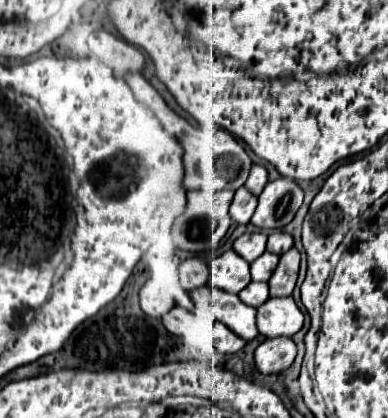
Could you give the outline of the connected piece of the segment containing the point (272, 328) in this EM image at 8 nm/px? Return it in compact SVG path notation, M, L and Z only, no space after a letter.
M292 296L288 298L268 298L256 316L256 324L260 334L266 338L276 336L294 336L302 328L304 316Z

